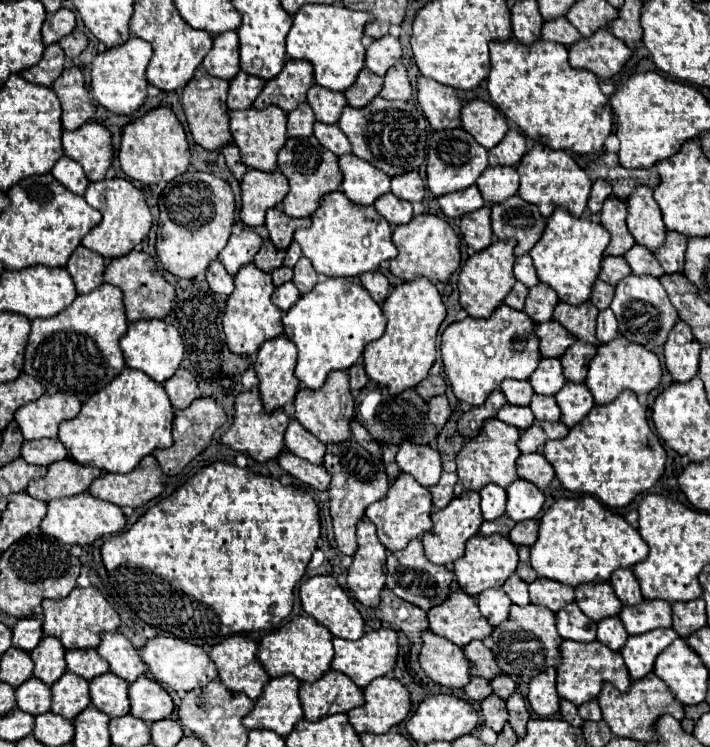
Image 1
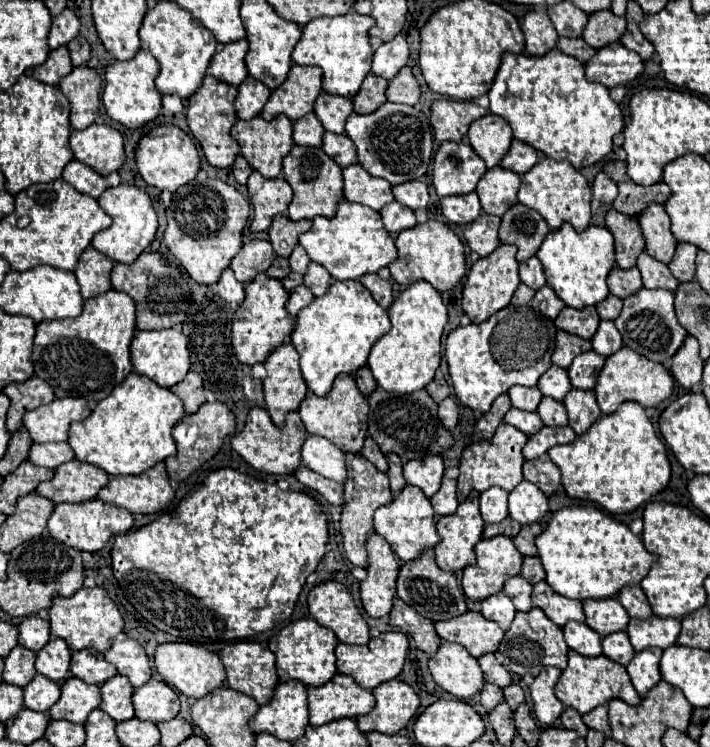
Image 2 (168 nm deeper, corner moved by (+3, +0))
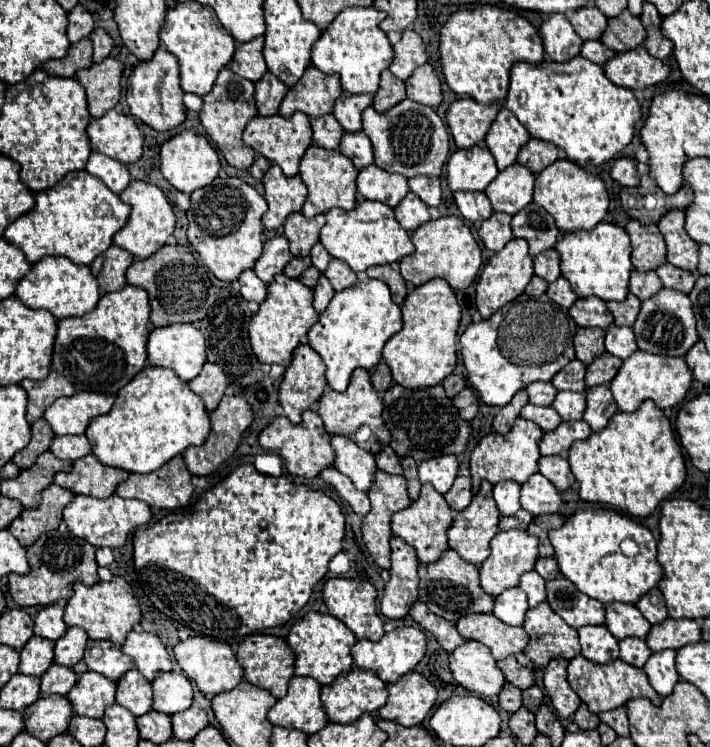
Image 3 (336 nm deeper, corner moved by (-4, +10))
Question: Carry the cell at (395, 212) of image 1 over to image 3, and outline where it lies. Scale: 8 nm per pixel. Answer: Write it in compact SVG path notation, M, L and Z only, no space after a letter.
M412 192L406 194L406 198L394 208L394 212L396 212L396 220L400 222L400 226L408 232L414 232L418 226L430 220L428 206Z

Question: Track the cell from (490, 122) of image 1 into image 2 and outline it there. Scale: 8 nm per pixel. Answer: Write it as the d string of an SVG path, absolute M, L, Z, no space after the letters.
M485 114L469 126L467 140L473 146L477 154L485 160L487 168L493 168L499 164L501 156L509 150L509 144L513 140L511 126L495 114Z

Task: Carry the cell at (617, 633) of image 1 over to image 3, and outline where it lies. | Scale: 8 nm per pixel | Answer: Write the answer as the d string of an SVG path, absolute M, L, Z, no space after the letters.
M626 638L624 642L620 642L620 660L624 660L630 666L642 668L650 656L652 650L648 650L646 642L640 638Z

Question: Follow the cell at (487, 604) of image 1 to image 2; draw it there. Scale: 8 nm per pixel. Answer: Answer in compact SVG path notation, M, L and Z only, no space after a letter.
M497 592L497 594L491 594L487 596L485 600L481 600L481 614L493 622L497 622L503 630L509 630L509 624L513 622L515 618L515 606L513 602L503 594L503 592Z

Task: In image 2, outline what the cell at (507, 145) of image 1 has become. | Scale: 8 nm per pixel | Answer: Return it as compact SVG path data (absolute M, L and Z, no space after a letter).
M513 140L509 152L501 158L499 166L513 170L517 174L525 174L529 168L533 168L533 164L539 160L537 150L533 150L529 144L521 142L521 140Z

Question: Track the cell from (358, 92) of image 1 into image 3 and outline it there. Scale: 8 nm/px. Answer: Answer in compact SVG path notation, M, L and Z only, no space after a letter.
M384 70L380 80L380 90L374 96L374 108L382 114L382 112L388 112L398 102L402 102L404 98L406 98L404 82L398 80L390 70Z

